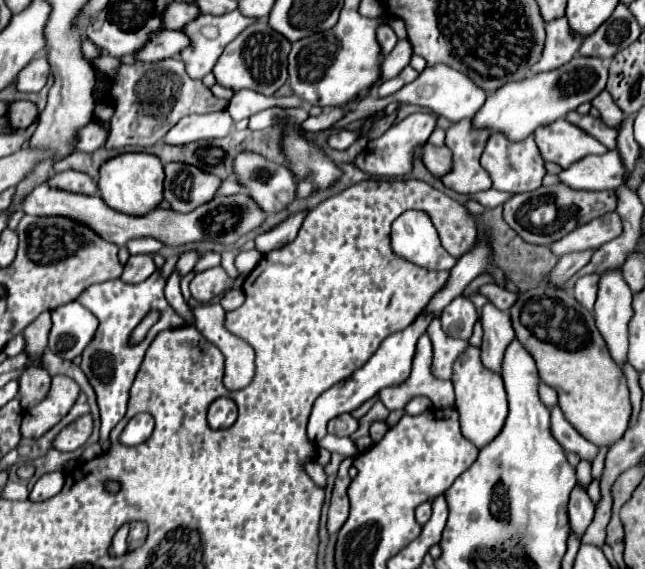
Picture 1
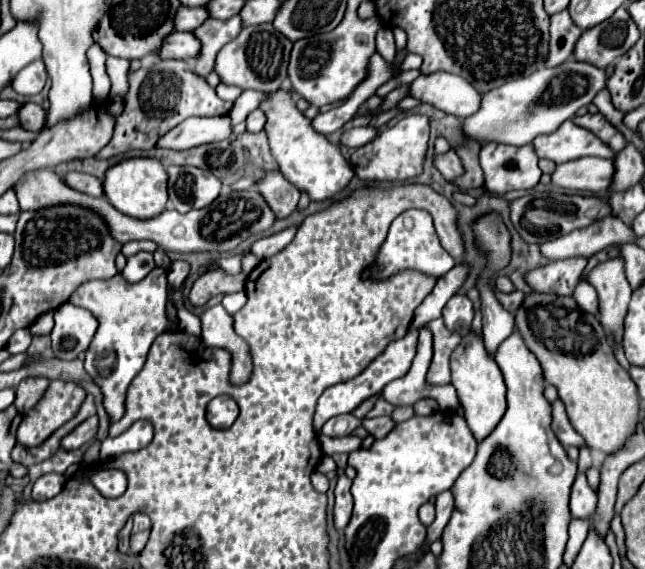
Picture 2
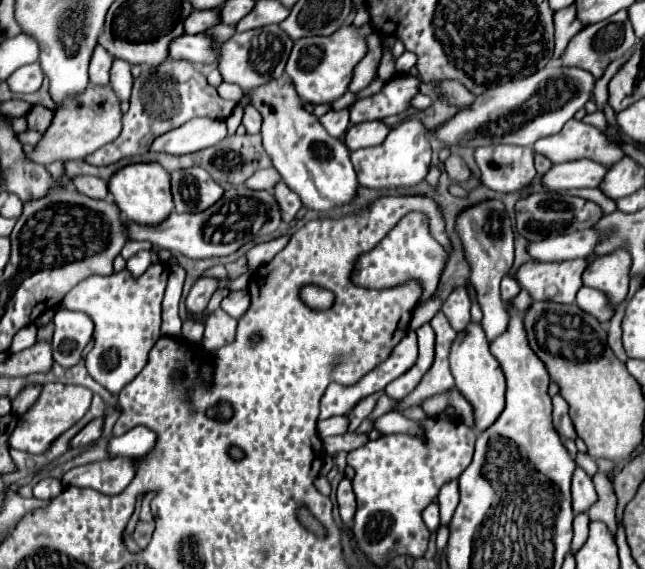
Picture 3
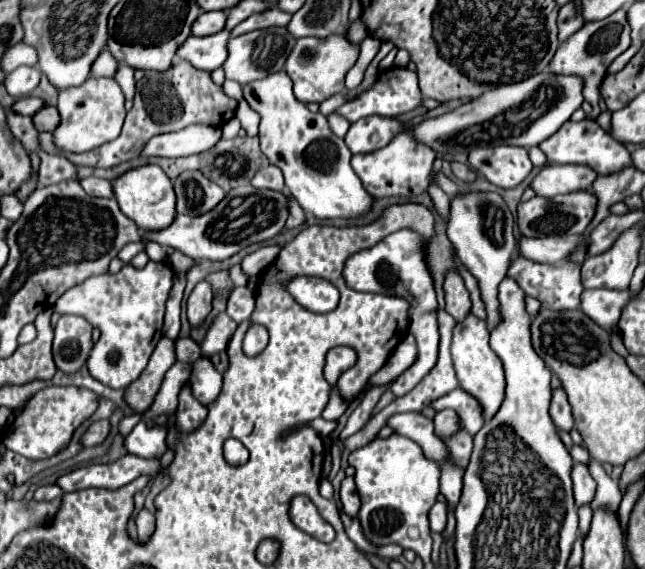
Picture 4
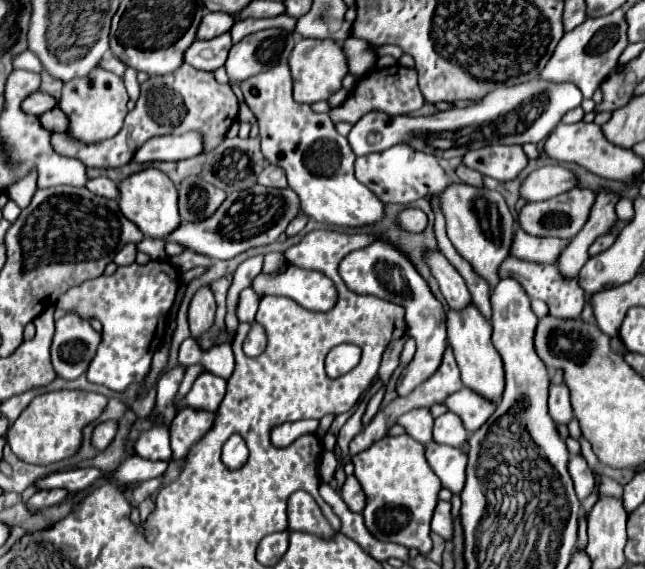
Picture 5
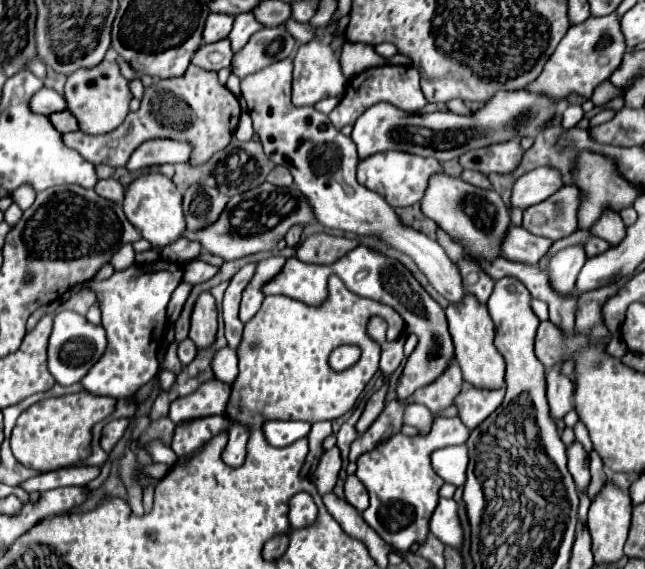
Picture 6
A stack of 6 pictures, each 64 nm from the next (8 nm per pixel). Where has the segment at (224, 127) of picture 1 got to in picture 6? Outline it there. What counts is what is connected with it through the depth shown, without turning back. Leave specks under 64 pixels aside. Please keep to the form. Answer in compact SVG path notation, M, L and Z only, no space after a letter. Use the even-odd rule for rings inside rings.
M172 138L148 140L132 154L126 168L128 170L138 170L138 168L156 166L156 164L186 162L190 158L190 152L192 152L190 142L180 142L180 140L172 140Z

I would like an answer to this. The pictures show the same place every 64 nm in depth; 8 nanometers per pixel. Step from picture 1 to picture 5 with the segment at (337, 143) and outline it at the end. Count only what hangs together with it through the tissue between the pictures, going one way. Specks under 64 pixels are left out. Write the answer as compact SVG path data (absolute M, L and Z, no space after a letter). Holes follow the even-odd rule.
M534 78L532 82L524 82L524 86L492 90L482 100L476 100L476 104L470 104L464 108L452 108L446 112L434 112L432 116L412 118L412 116L388 116L384 112L368 112L352 126L352 130L348 134L348 142L352 144L352 152L356 156L384 152L398 142L406 142L414 150L422 150L422 152L434 154L438 158L454 158L454 156L464 156L468 150L494 146L494 144L520 144L520 146L528 144L528 142L538 144L550 136L550 132L560 124L560 120L566 112L578 108L580 104L582 104L582 92L576 86L572 86L572 82L552 84L552 82L540 82L540 78Z

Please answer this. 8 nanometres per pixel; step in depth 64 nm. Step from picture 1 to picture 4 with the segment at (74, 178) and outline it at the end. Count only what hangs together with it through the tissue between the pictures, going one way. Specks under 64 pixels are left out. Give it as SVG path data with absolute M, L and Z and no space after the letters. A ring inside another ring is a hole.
M96 176L82 178L80 186L84 188L86 194L92 194L92 196L100 196L100 198L112 198L114 196L112 184L108 180L104 180L104 178L96 178Z

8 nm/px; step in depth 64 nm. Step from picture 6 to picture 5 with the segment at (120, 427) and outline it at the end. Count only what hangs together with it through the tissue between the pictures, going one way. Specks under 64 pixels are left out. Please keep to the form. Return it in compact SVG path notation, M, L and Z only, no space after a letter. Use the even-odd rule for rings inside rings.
M106 420L106 422L100 422L100 424L94 428L90 442L92 442L92 446L94 446L96 450L104 450L104 448L112 442L114 434L116 434L116 422L114 422L114 420Z

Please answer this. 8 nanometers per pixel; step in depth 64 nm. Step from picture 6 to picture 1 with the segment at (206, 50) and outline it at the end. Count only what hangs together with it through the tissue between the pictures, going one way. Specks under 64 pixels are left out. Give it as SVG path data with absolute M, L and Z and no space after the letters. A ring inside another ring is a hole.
M164 28L160 30L160 34L152 34L152 38L148 38L148 42L134 54L134 58L142 62L156 62L176 56L186 46L188 46L188 38L180 34L180 30Z

